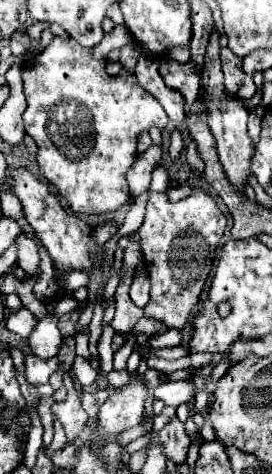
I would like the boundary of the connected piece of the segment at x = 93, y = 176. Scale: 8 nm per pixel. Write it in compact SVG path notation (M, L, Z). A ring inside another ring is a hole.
M115 27L111 33L95 47L81 47L75 39L53 37L53 41L29 63L21 65L23 89L27 97L27 109L23 113L25 133L31 135L37 143L37 163L43 177L57 187L65 203L73 213L107 213L119 209L129 201L129 187L125 173L131 169L137 157L137 135L156 126L162 130L169 118L160 103L149 93L139 87L133 71L121 69L119 77L111 77L105 71L105 57L109 51L127 45L133 41L127 27Z

